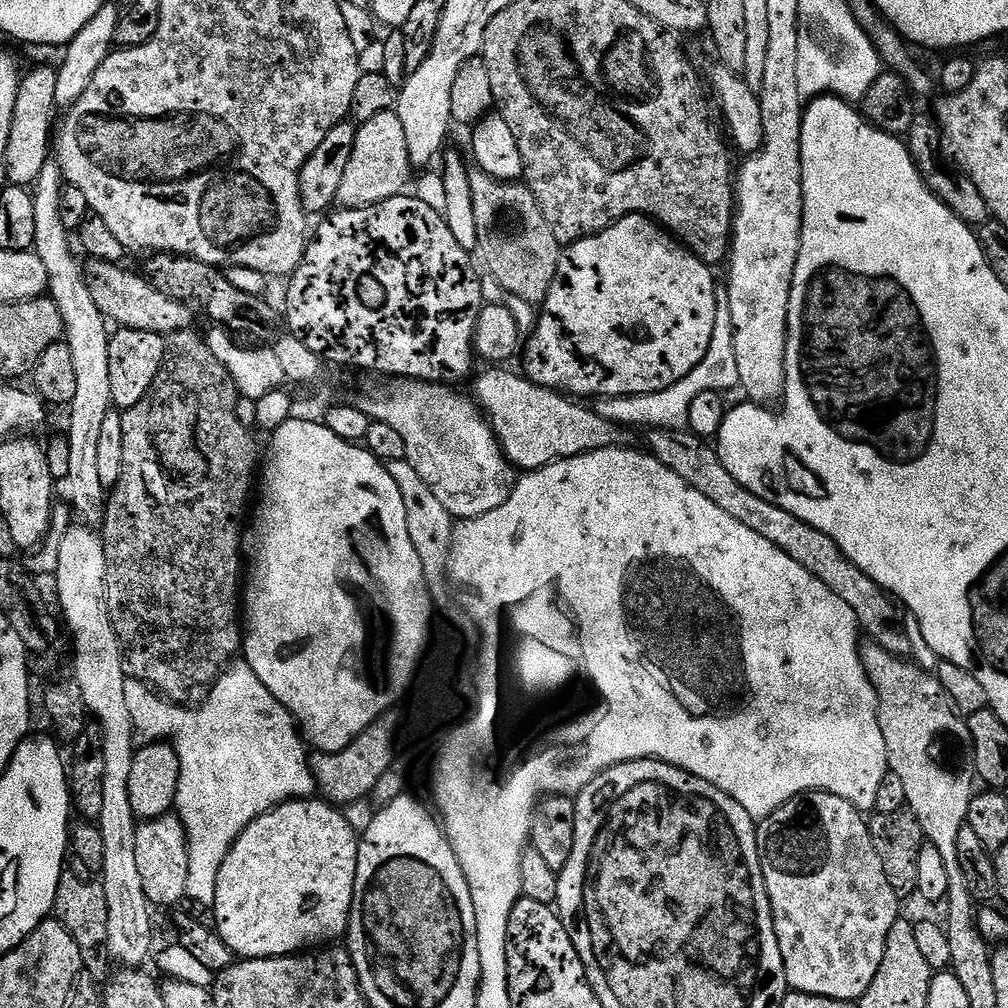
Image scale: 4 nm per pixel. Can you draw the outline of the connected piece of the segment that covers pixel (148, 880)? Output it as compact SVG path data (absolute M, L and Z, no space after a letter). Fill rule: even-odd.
M165 814L154 820L143 821L136 830L136 853L142 889L149 904L156 908L175 909L188 895L186 874L190 864L188 835L180 817L176 814Z

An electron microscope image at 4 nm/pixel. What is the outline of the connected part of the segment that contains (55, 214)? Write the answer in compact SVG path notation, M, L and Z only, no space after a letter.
M55 158L48 159L31 193L35 217L34 251L38 258L42 258L42 266L46 266L50 299L58 306L58 314L62 314L64 340L74 358L74 398L67 409L69 469L62 481L65 487L63 499L79 519L80 516L84 519L81 521L85 525L100 526L104 523L106 489L98 475L98 446L102 422L106 422L106 414L114 408L110 394L110 324L98 306L94 306L94 298L90 298L90 290L84 281L81 261L76 261L72 244L68 241L71 240L70 233L62 222L60 209L65 187L58 162Z

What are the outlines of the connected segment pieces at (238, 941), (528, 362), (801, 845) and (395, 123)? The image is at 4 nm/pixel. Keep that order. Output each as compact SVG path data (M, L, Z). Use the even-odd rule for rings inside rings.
M297 798L285 800L268 812L263 812L257 820L252 820L246 830L236 837L231 850L226 854L222 862L222 870L218 870L218 882L216 883L216 897L212 903L212 911L216 913L216 933L230 946L230 950L237 957L246 960L258 958L270 958L271 956L290 956L299 954L305 950L315 949L317 946L328 946L345 935L348 931L352 903L354 902L354 878L358 874L358 850L360 841L358 834L347 822L343 811L337 805L329 803L323 798Z
M627 216L614 226L602 230L597 236L587 236L584 240L567 245L560 253L556 277L542 305L536 327L532 329L523 345L523 375L538 386L552 388L555 392L567 394L572 398L641 396L642 394L654 394L658 390L666 390L674 386L674 382L686 378L686 374L690 374L690 370L694 370L694 366L702 362L706 350L710 350L710 338L714 334L714 322L716 321L716 294L718 291L718 285L716 285L715 278L712 277L712 272L713 269L709 265L705 264L700 257L695 256L690 249L685 248L671 232L657 224L651 216Z
M804 792L790 802L786 802L778 810L774 810L774 814L770 814L768 819L759 821L756 837L760 869L770 898L774 930L778 934L778 950L782 950L782 962L786 966L789 989L794 992L805 992L811 996L859 1002L866 994L866 990L870 990L870 982L874 982L874 974L878 974L878 966L882 966L882 958L886 950L886 934L890 934L890 926L894 926L894 922L902 916L901 897L894 890L894 886L890 886L890 878L886 878L886 870L882 870L882 858L878 858L878 850L874 850L872 830L865 813L850 802L846 802L846 798L838 798L829 792Z
M395 110L378 114L370 122L360 124L356 129L354 150L346 174L342 174L342 186L336 195L336 204L341 209L369 208L378 202L401 195L404 188L413 183L414 169L410 160L410 150L406 144L406 129L402 118Z

